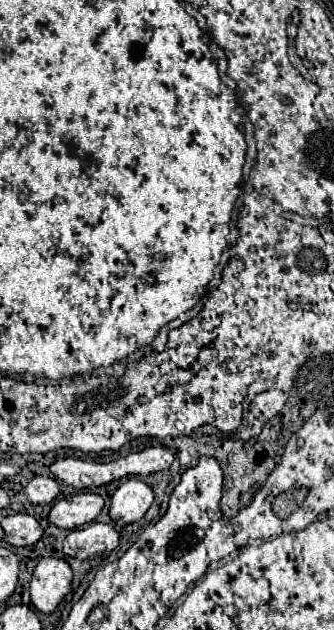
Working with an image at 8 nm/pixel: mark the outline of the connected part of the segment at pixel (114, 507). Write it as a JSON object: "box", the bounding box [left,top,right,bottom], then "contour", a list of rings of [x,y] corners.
{"box":[109,479,155,525],"contour":[[[127,479],[113,493],[109,515],[117,525],[135,523],[147,513],[153,499],[155,499],[153,489],[147,483],[143,483],[139,479]]]}

